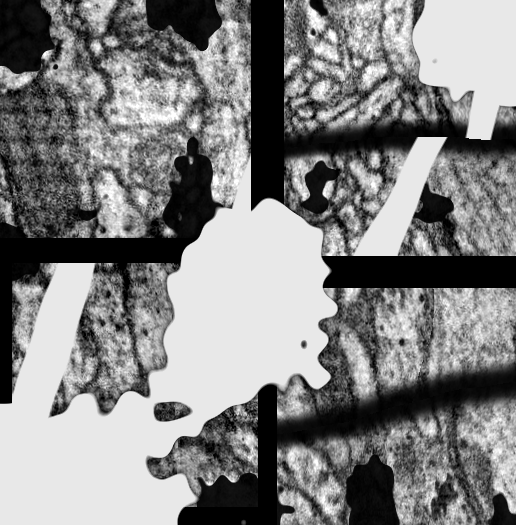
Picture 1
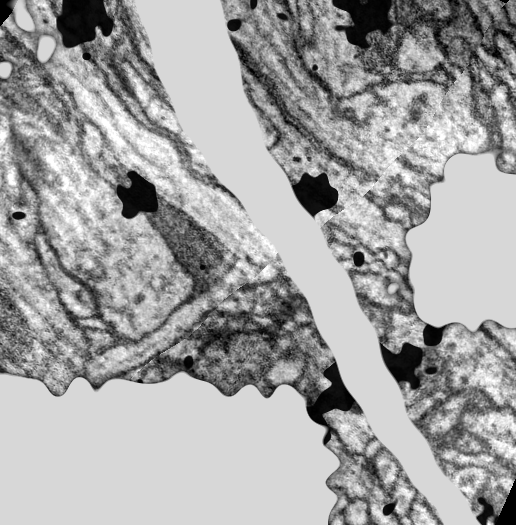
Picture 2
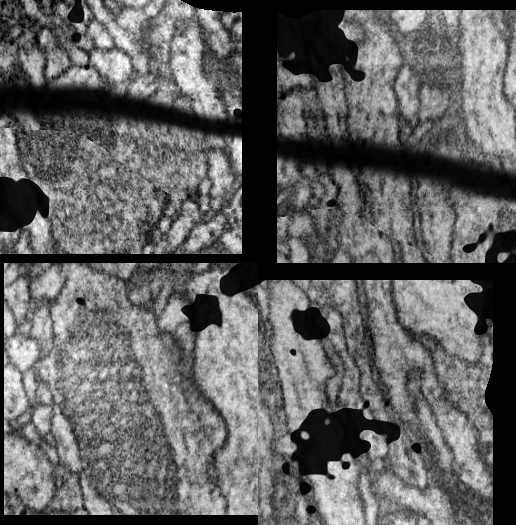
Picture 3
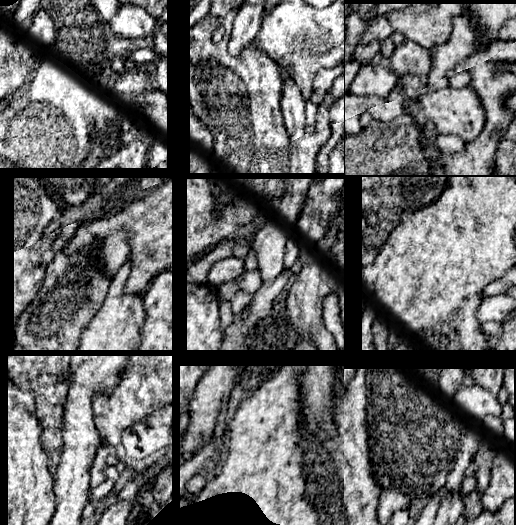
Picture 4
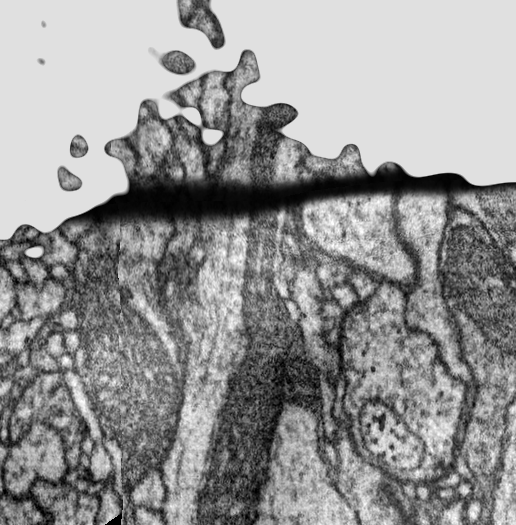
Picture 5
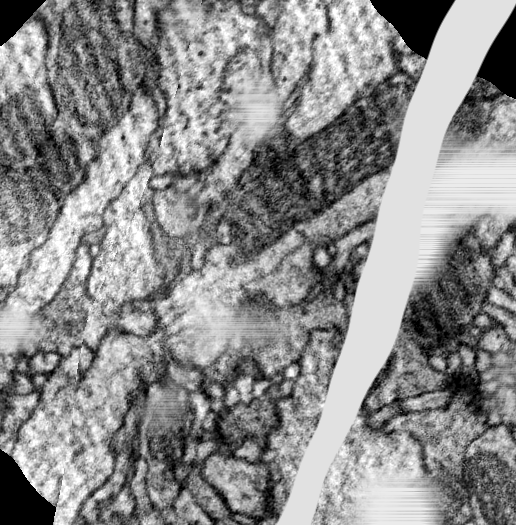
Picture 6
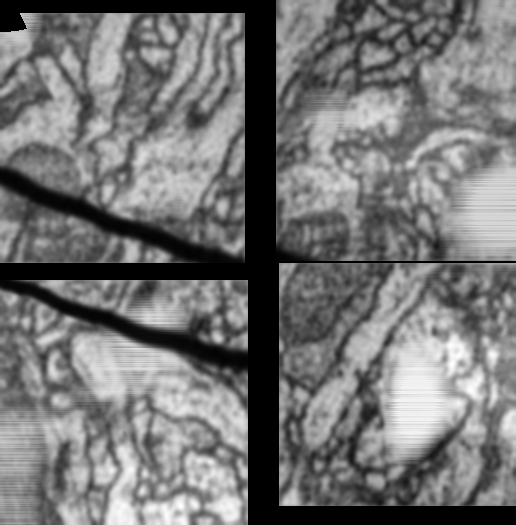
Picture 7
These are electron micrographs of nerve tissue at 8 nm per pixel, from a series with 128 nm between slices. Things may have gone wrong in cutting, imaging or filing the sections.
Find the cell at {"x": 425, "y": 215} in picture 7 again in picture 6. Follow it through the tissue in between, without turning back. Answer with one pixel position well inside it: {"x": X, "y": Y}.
{"x": 429, "y": 400}

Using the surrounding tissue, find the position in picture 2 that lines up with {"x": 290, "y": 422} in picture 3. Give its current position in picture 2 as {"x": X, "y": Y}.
{"x": 108, "y": 146}

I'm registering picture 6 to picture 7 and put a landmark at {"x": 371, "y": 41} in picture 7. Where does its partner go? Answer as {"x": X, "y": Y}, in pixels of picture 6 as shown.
{"x": 178, "y": 508}

